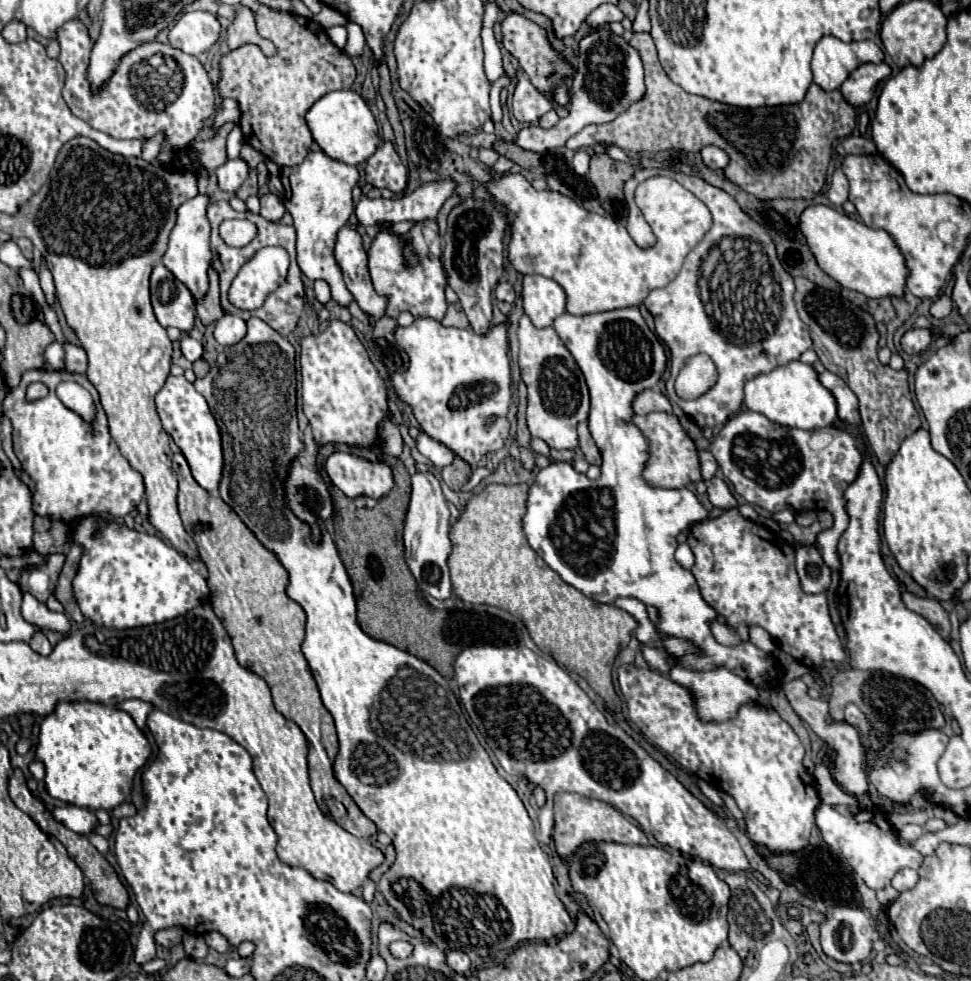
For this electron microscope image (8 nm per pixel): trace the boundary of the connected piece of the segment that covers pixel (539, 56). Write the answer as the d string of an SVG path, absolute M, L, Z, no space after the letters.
M518 12L506 14L502 18L500 26L502 26L502 44L504 44L504 48L520 62L522 70L528 74L532 84L536 84L536 88L540 88L540 92L552 94L560 104L568 104L568 100L570 100L568 88L564 88L564 86L560 86L562 90L554 90L554 88L560 84L560 80L564 76L572 76L572 68L566 62L562 62L560 56L552 50L548 38L546 38L546 32L538 24L534 24L532 20L524 18Z

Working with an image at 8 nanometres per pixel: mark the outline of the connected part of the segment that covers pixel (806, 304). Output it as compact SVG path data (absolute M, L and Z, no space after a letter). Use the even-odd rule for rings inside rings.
M796 278L796 308L802 322L808 326L814 350L826 370L838 374L858 396L862 426L868 438L870 448L874 450L880 464L888 464L898 452L904 438L912 436L920 428L920 418L910 398L908 372L892 370L878 362L878 330L874 318L864 312L860 306L852 308L844 304L840 294L836 296L830 290L818 288L808 278ZM868 362L876 364L876 372L870 372ZM880 374L880 380L878 380Z

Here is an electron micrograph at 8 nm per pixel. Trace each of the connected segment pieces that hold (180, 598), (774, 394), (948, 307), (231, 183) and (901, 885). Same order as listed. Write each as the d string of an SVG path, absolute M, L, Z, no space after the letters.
M98 516L80 518L74 532L75 543L84 546L82 566L74 578L74 594L86 618L90 618L92 622L110 626L114 630L124 630L124 628L136 628L136 626L148 626L148 624L172 620L200 606L206 600L208 596L206 578L198 570L194 570L192 564L186 560L186 556L180 554L176 548L172 548L158 536L136 532L114 522L100 532L100 538L94 538L92 532L96 528L96 520Z
M800 360L788 362L768 374L758 374L748 380L744 386L744 404L748 410L760 412L776 424L800 430L830 426L838 418L834 394L826 386L822 386L814 366L804 364Z
M940 296L940 298L932 304L932 308L930 308L930 314L932 314L934 318L938 318L938 320L946 318L950 312L952 312L952 300L950 300L948 296Z
M232 158L228 160L226 164L222 164L218 170L216 170L216 176L218 176L218 184L222 190L226 192L234 192L240 188L240 184L248 178L250 174L250 166L246 164L244 158Z
M902 868L902 870L896 872L896 876L894 876L894 880L892 880L892 886L894 886L898 892L904 892L904 890L914 888L916 882L918 882L916 870L912 870L912 868Z

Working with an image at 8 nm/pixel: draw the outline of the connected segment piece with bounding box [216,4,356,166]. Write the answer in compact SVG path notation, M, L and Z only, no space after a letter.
M260 4L258 8L258 34L262 38L268 38L274 42L278 54L268 58L262 54L262 50L256 44L244 44L236 50L226 52L220 58L220 80L216 84L216 90L222 98L236 98L240 104L240 128L244 132L244 140L262 152L266 158L276 162L278 166L296 166L304 160L312 140L312 134L306 126L304 114L306 110L324 94L332 90L350 90L356 78L354 64L350 56L346 56L344 50L336 48L328 36L326 30L322 30L314 20L290 14L290 12L280 12L276 8L270 8L266 4Z

